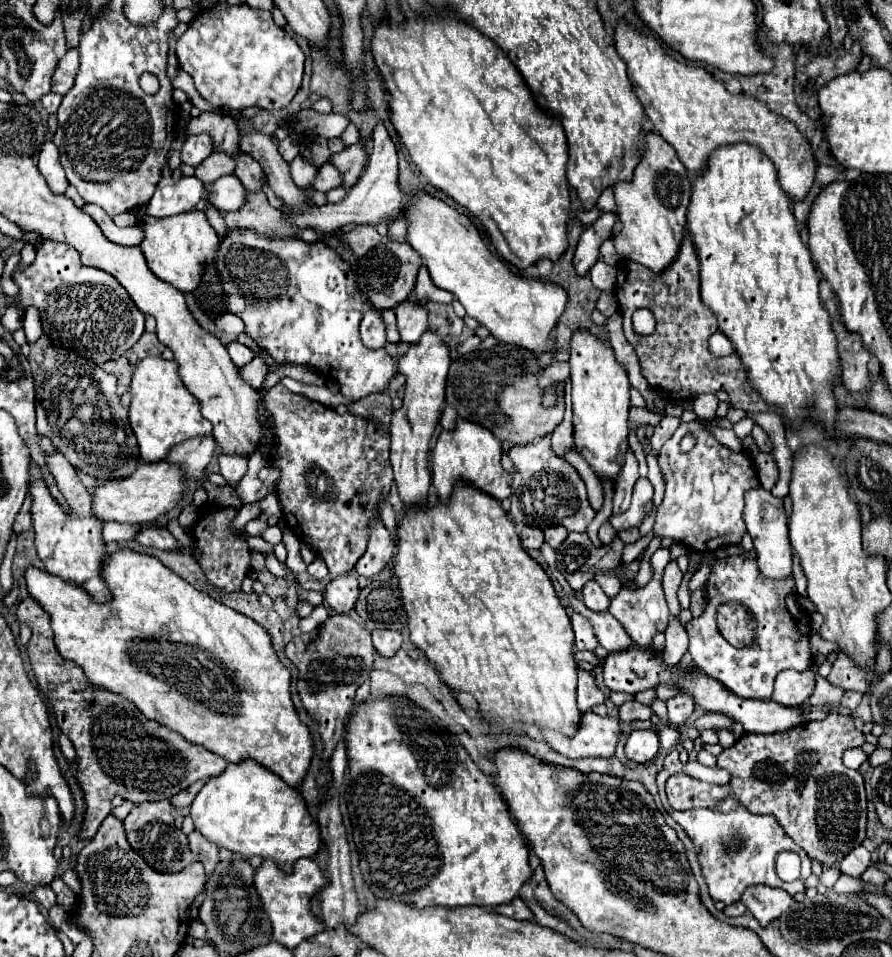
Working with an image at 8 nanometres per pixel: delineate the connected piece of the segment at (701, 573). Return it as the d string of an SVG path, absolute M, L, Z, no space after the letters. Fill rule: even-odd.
M703 564L695 574L693 574L693 578L691 578L691 582L689 582L689 590L697 590L697 588L703 588L705 584L707 584L707 580L709 580L709 564Z

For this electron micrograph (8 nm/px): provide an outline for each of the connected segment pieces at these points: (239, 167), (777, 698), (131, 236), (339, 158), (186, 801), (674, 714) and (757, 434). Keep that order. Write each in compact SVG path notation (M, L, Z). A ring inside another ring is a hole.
M237 152L233 154L235 158L235 174L241 180L241 184L245 186L247 192L255 192L261 190L261 164L257 164L257 160L253 160L251 156L245 156L245 152Z
M785 670L775 680L775 690L771 700L783 706L801 706L807 700L807 690L813 690L813 686L815 686L813 670L805 672Z
M85 204L85 206L81 206L81 210L95 220L95 224L101 228L101 232L103 232L111 242L121 244L121 246L139 246L139 242L141 242L141 238L143 238L143 230L141 230L139 226L119 228L99 206Z
M353 144L353 146L347 146L345 150L333 154L329 162L341 172L343 186L351 188L367 164L367 152L361 144Z
M197 782L197 784L189 786L187 790L183 790L183 792L179 792L177 796L173 796L173 798L171 798L171 806L173 806L173 808L177 808L177 810L187 808L187 806L193 802L193 798L197 796L197 792L199 792L201 788L203 788L203 782Z
M677 694L669 698L665 704L667 704L667 718L673 724L683 724L693 714L693 708L695 708L693 698L687 694Z
M755 424L753 427L753 433L751 435L753 436L760 451L767 453L773 452L773 443L758 424Z

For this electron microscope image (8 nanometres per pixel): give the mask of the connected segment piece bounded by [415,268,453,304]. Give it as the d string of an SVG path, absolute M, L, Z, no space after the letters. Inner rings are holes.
M421 268L421 270L419 270L417 284L415 284L415 298L417 298L421 304L425 304L425 302L429 302L429 300L433 300L433 302L451 302L451 300L453 300L451 292L445 292L445 290L437 288L437 286L431 282L427 268Z

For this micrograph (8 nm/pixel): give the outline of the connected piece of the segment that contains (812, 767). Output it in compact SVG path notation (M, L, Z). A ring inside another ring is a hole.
M829 714L825 720L781 734L743 734L717 756L717 766L731 774L729 784L713 786L687 774L677 774L667 780L667 796L675 810L713 808L725 796L733 796L753 814L773 814L809 858L829 868L865 838L867 802L863 778L859 770L849 770L841 762L847 748L863 742L863 734L855 728L853 718L843 714Z

